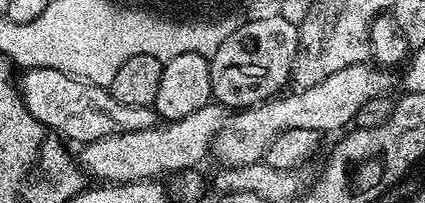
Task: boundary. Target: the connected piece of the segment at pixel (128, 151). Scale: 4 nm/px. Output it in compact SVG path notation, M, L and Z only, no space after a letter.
M211 102L205 104L200 110L196 110L196 114L188 114L188 118L180 118L179 120L175 120L173 122L162 122L153 128L149 128L148 130L140 130L139 132L133 132L132 134L116 134L115 136L109 136L108 138L100 138L96 142L92 142L91 144L83 144L81 145L80 151L82 153L77 153L76 159L82 169L83 172L86 173L87 177L96 179L98 182L109 182L110 184L132 184L136 180L149 180L153 181L155 178L162 178L158 176L166 176L165 178L173 177L175 174L180 172L188 172L199 167L198 163L201 162L202 159L205 158L206 154L211 151L214 139L217 134L219 134L220 130L226 124L228 119L227 109L223 108L221 104L217 102Z

